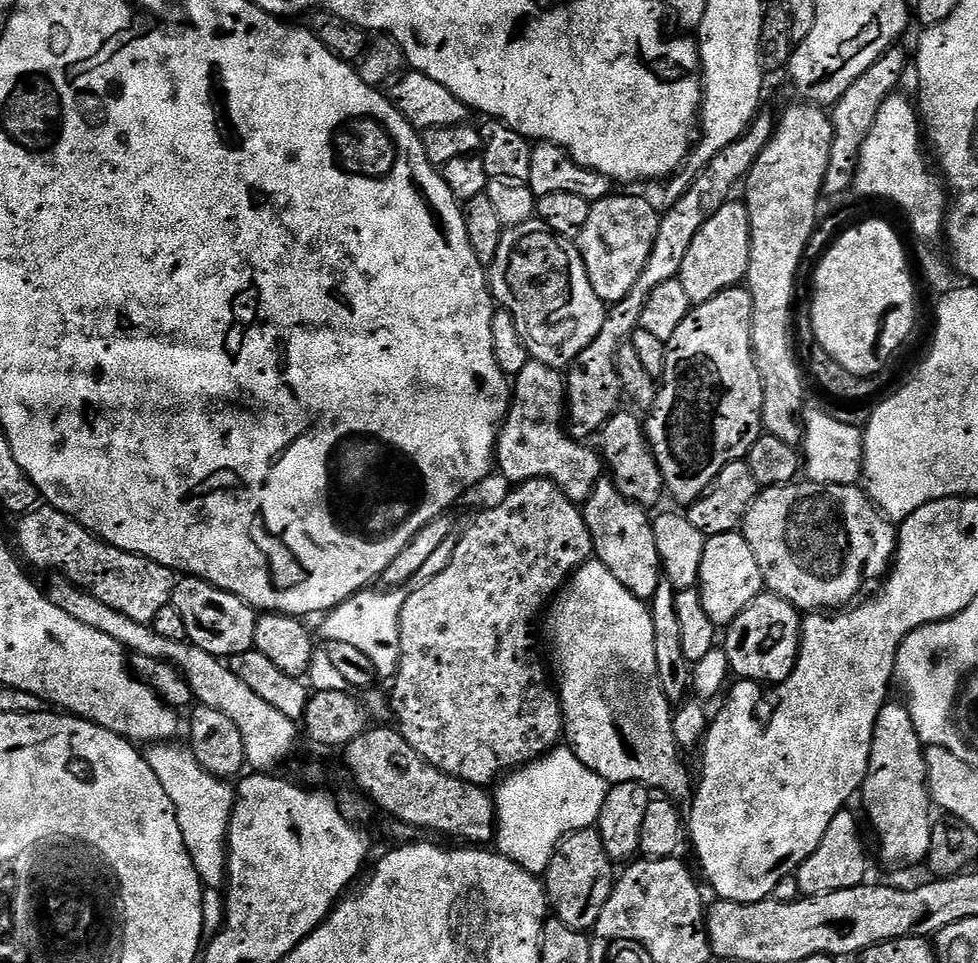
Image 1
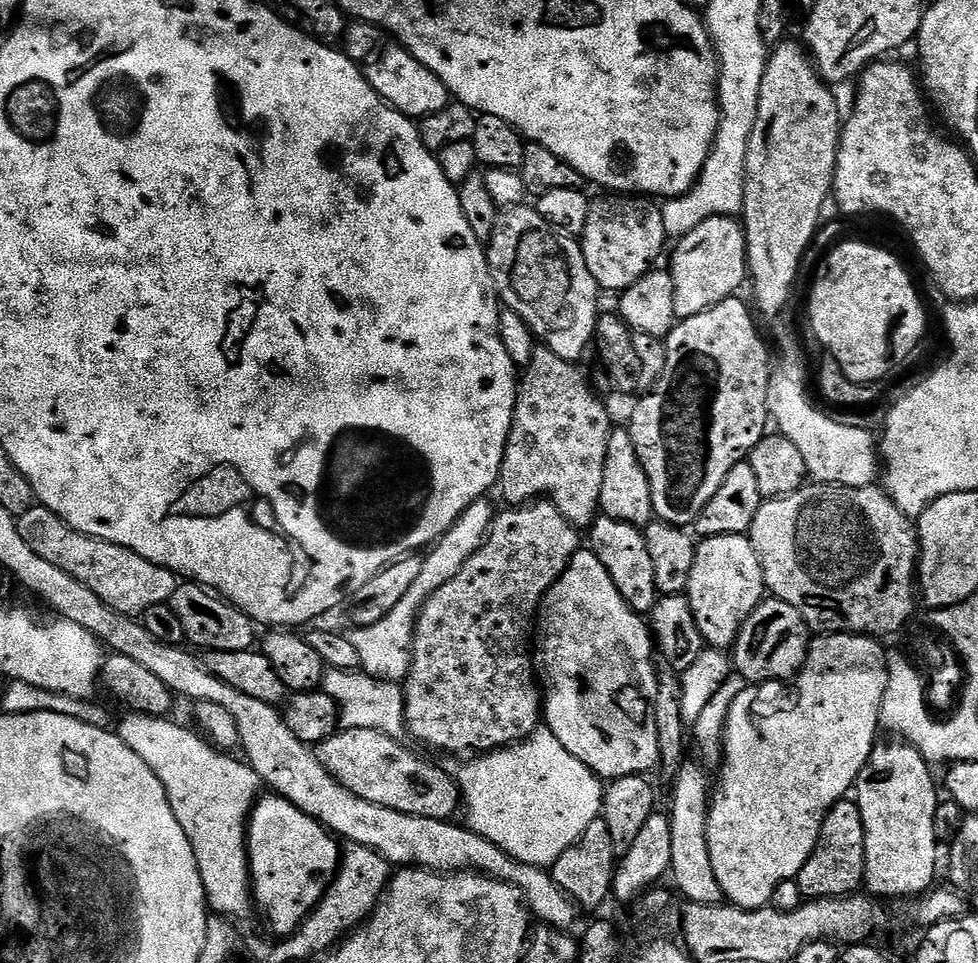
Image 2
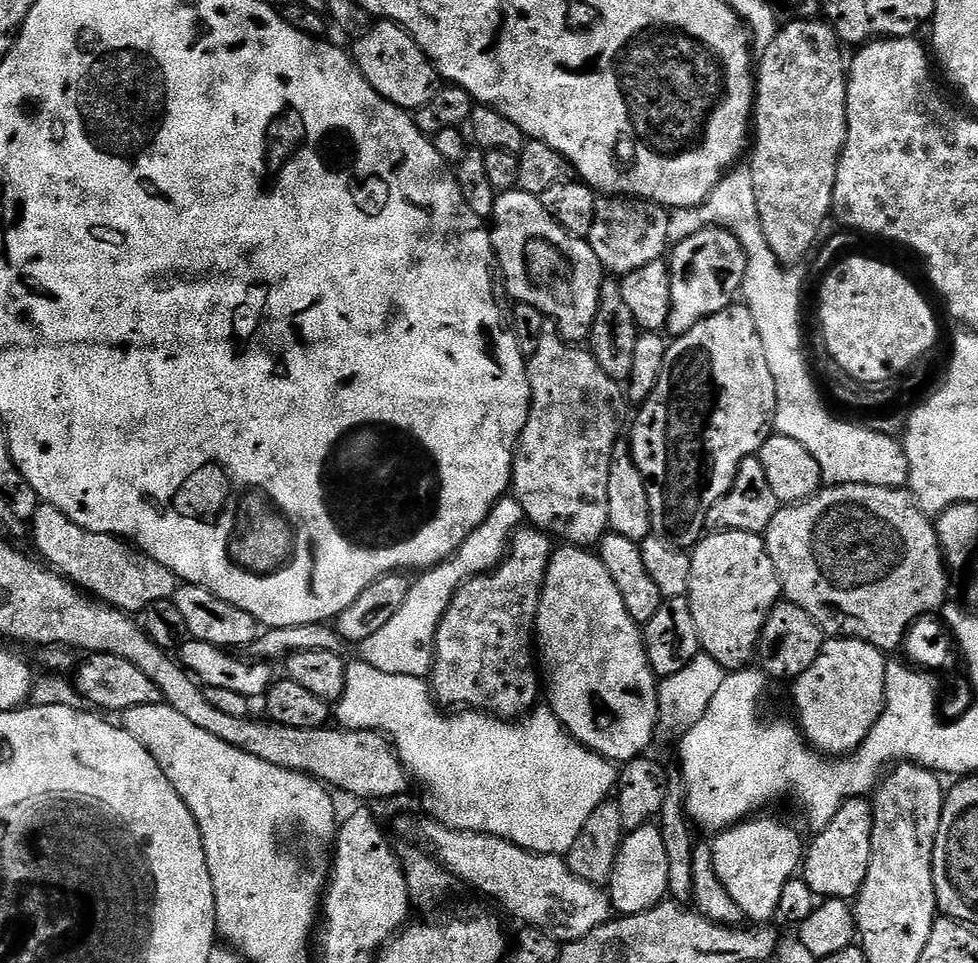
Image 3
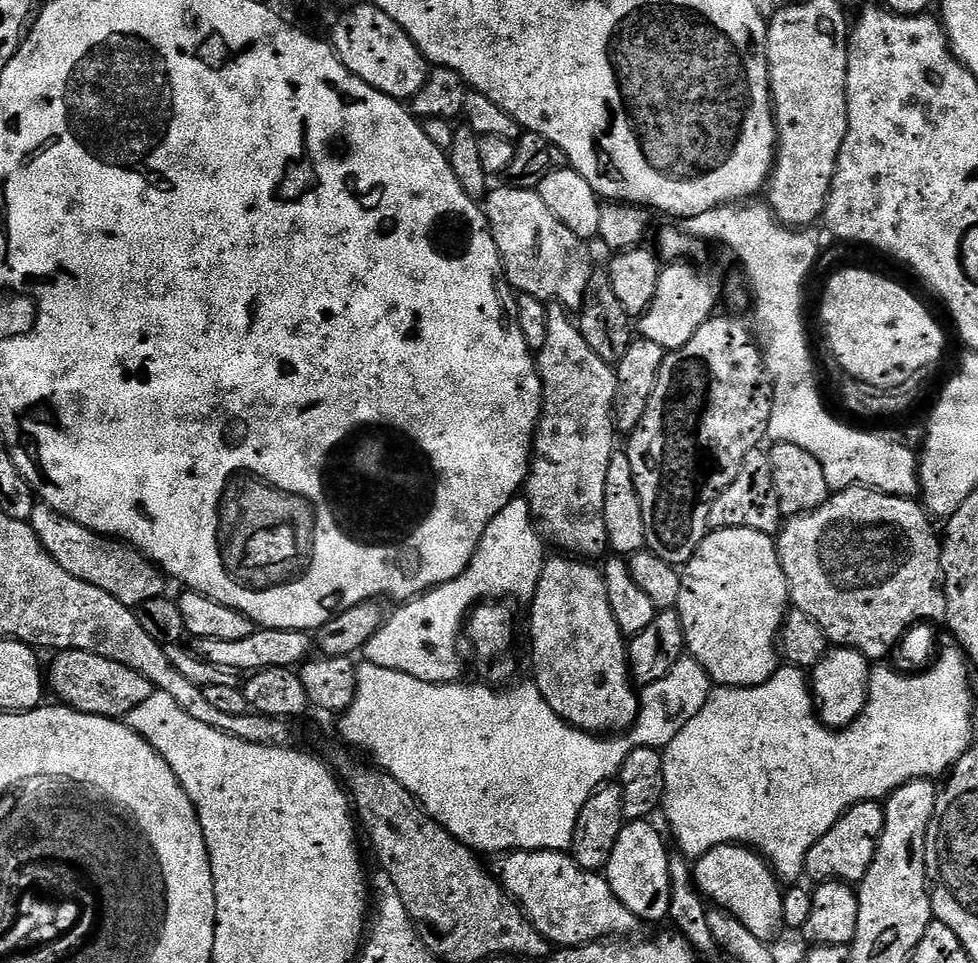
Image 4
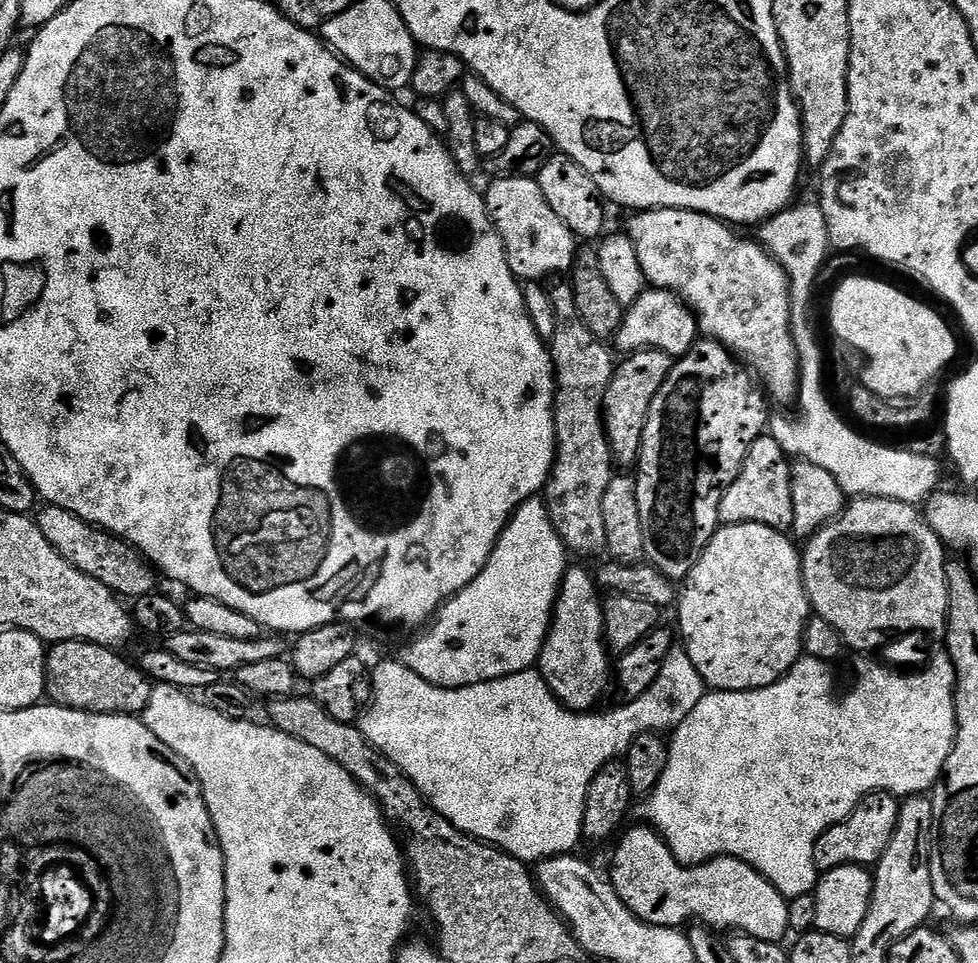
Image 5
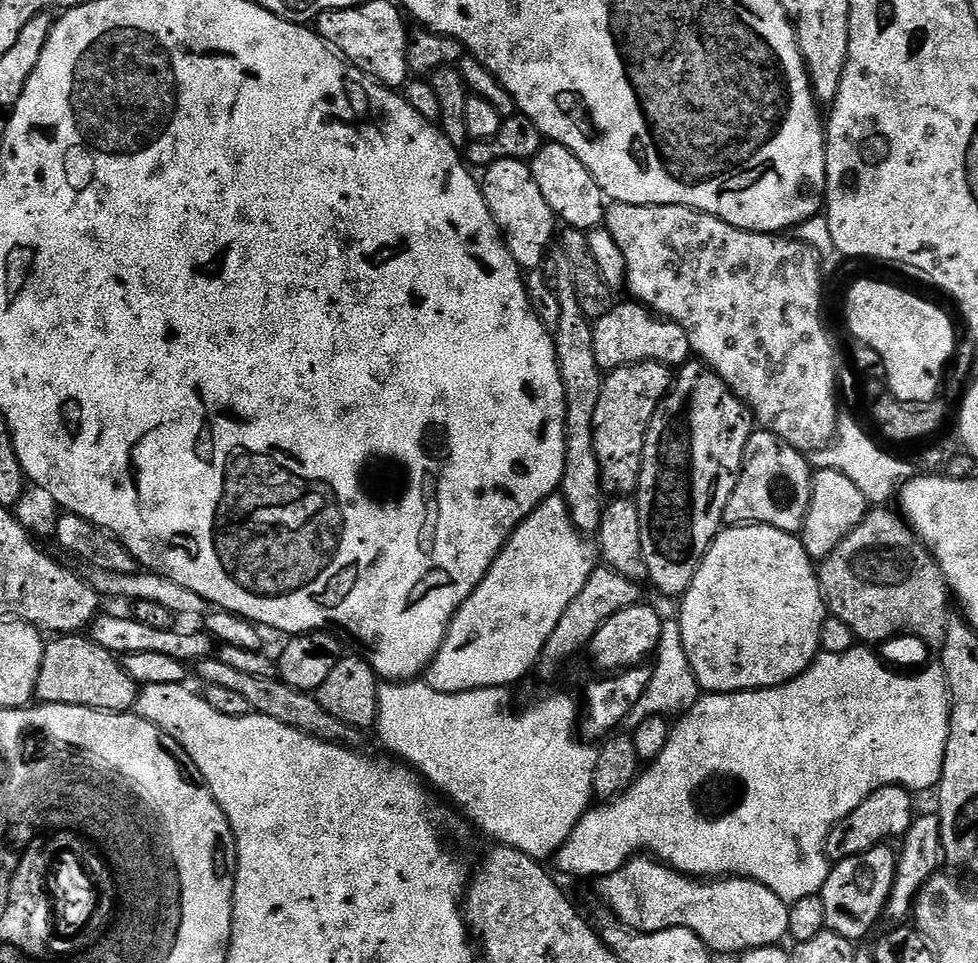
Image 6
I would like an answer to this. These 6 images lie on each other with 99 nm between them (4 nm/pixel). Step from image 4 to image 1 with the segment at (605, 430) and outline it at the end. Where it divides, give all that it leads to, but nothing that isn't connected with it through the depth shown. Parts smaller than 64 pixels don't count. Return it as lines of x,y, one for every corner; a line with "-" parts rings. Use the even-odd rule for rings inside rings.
529,359
526,366
516,377
510,388
508,416
496,437
494,464
513,485
524,484
527,480
553,480
573,502
587,501
592,487
602,476
602,456
599,451
591,452
587,443
573,440
566,431
566,380
557,369
551,368
534,359

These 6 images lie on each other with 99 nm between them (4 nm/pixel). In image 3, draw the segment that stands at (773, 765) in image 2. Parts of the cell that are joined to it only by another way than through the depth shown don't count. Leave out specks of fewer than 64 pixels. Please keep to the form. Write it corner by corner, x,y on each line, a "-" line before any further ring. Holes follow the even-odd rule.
825,639
818,658
814,658
814,666
791,685
792,704
800,711
798,727
805,741
832,758
855,752
884,711
888,666
885,653
866,642
-
763,816
735,824
719,833
712,844
714,870
722,878
722,886
726,886
726,894
742,906
742,914
752,922
768,922
775,917
782,886
797,875
806,851
805,841
800,841
790,825

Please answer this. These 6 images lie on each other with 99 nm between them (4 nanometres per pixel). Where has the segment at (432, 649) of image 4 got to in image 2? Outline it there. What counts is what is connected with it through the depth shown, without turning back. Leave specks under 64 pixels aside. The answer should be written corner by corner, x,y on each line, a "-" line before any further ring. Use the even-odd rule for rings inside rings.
485,498
475,500
474,503
456,520
454,526
436,541
434,547
424,556
422,574
410,586
409,592
402,597
402,602
382,618
382,622
374,622
372,626
356,628
351,633
351,640
354,642
354,650
360,655
360,668
370,676
378,680
390,680
393,682
407,681
408,671
412,665
412,639
416,634
416,617
424,608
424,604
466,562
470,562
473,554
484,545
484,539
492,529
492,520
498,511
497,505
491,504
491,499

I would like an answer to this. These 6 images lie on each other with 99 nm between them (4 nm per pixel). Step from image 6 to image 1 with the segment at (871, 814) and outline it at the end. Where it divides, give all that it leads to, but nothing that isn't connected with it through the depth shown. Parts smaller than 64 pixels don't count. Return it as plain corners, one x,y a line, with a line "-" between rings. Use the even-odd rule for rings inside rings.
851,810
840,812
826,826
826,834
822,834
822,842
818,842
818,850
801,862
794,875
801,893
805,897
825,896
838,890
856,888
865,883
868,872
868,856
864,853
864,840
860,837
860,824

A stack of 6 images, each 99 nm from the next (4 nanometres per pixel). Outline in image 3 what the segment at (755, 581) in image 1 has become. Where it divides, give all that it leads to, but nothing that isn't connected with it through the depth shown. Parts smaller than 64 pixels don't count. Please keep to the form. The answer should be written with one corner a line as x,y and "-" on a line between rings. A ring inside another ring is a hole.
713,532
705,535
691,549
690,555
688,609
694,618
702,651
714,658
714,662
718,662
725,670
749,667
756,654
756,643
760,640
762,626
782,596
780,580
776,577
763,539
754,532

